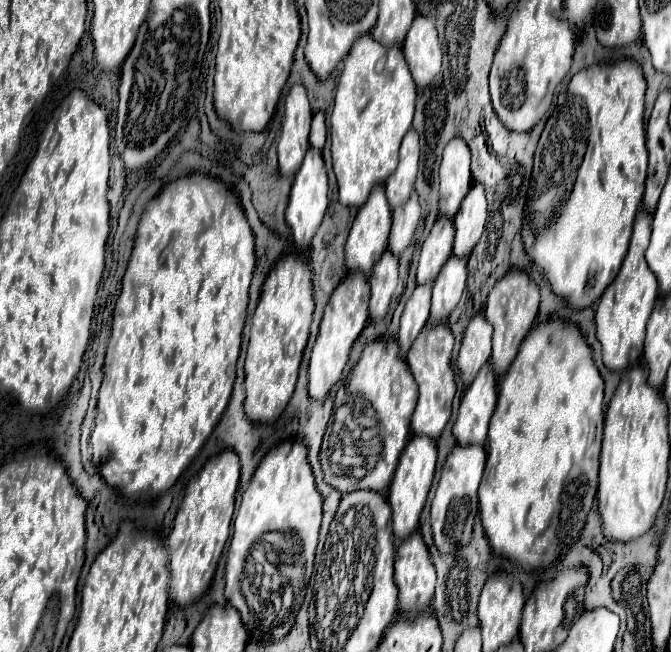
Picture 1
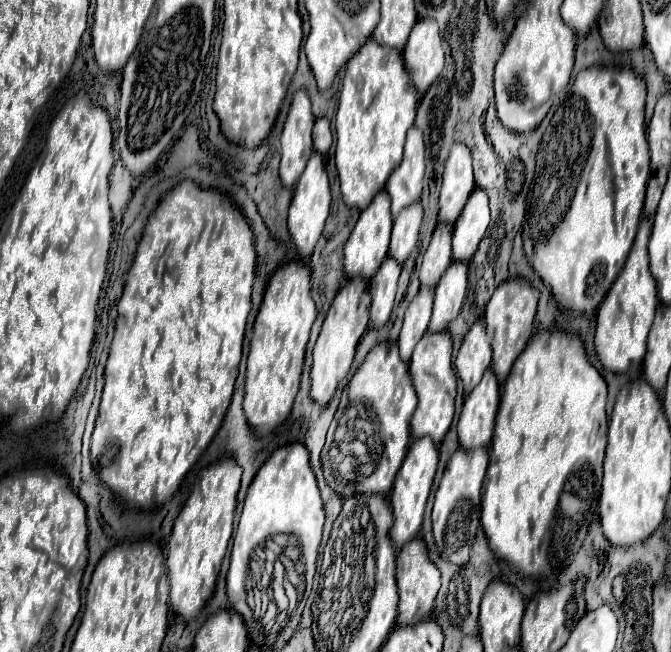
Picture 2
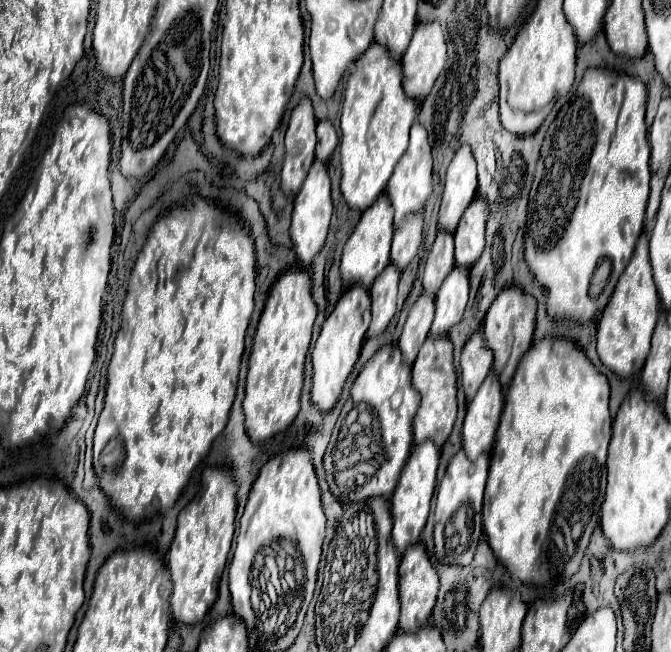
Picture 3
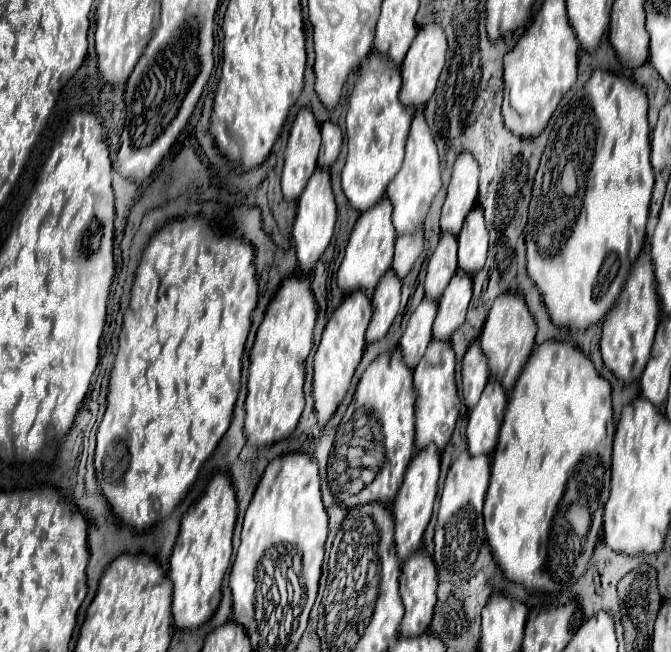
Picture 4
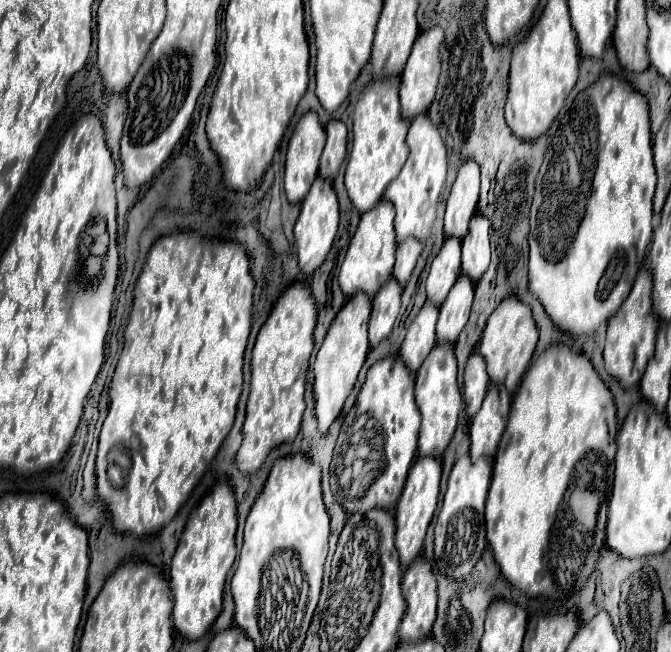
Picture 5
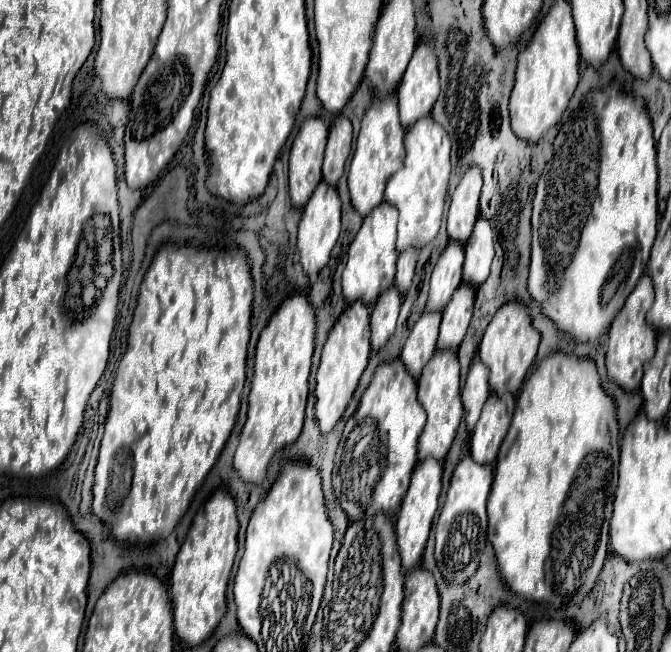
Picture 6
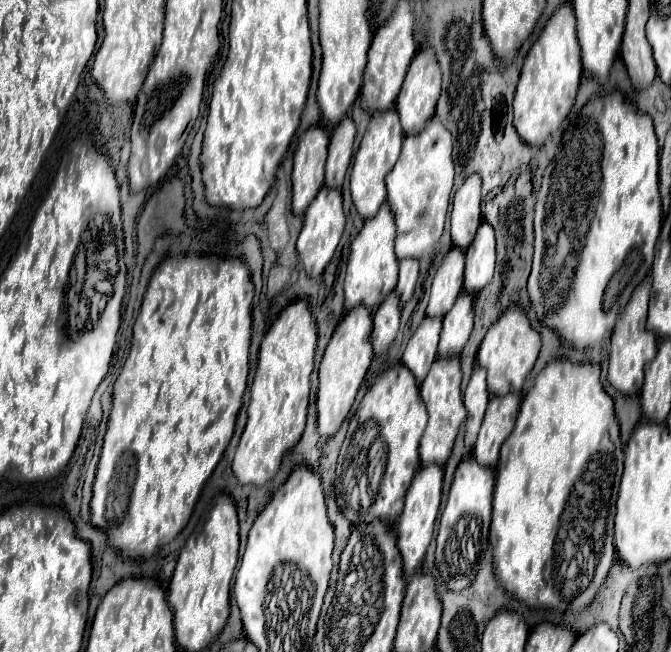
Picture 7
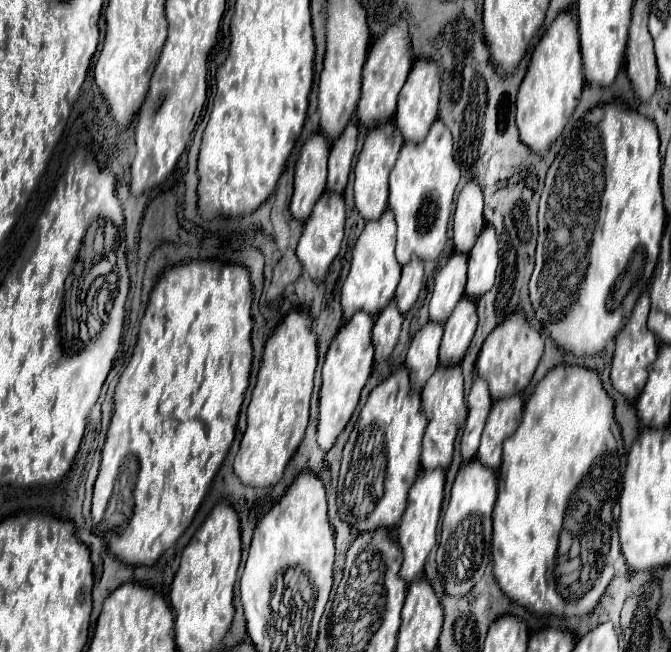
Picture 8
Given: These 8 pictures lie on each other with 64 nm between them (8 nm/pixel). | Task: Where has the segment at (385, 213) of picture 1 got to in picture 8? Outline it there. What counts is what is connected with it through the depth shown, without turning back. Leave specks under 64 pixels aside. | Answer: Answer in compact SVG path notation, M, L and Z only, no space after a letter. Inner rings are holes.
M386 208L378 220L366 222L362 234L354 244L350 272L342 286L344 320L348 320L358 310L364 310L376 316L394 298L394 290L400 280L400 264L396 262L394 246L396 246L396 222L394 222L392 210Z

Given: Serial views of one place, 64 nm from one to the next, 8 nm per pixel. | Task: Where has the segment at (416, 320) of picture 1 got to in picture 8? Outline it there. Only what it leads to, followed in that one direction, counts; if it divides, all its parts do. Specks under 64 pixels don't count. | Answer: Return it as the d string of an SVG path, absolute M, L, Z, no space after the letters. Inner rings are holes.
M430 320L414 334L410 342L410 348L406 354L406 366L410 370L412 388L418 392L424 388L424 384L428 382L428 378L438 366L440 338L442 338L442 324Z

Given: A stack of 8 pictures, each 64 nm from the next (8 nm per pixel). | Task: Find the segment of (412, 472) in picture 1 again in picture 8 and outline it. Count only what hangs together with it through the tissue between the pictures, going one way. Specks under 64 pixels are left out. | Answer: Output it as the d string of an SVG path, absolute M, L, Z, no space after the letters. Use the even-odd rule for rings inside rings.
M436 468L432 472L422 472L416 478L416 484L412 484L412 492L408 492L408 508L398 524L398 544L402 548L402 570L400 576L406 582L412 582L424 572L426 556L430 554L432 546L436 544L436 524L440 518L442 508L442 492L444 492L444 470Z

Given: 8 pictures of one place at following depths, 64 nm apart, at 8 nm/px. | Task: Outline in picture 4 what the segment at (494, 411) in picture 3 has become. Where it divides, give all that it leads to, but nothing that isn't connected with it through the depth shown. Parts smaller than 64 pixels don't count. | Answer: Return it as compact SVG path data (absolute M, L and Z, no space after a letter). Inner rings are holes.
M488 380L476 408L468 414L466 438L472 456L492 454L498 442L498 430L506 410L506 392L498 380Z

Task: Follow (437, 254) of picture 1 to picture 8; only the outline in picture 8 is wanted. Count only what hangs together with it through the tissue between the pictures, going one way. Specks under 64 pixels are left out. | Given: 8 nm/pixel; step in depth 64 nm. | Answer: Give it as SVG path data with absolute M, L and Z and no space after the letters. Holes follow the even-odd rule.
M454 252L434 278L434 292L430 298L430 320L446 322L448 314L464 296L468 256Z

